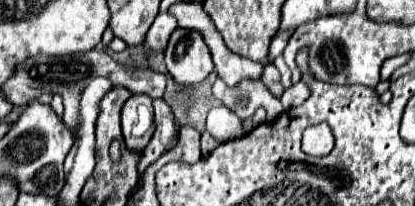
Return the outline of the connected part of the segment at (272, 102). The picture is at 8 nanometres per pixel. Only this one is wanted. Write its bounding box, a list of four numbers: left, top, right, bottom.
[212,76,282,122]

